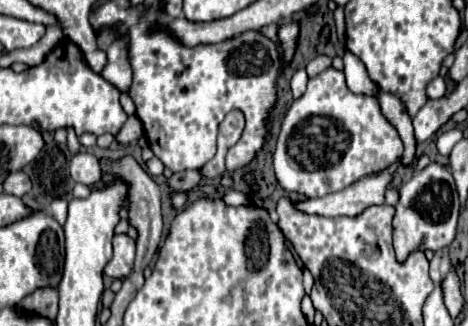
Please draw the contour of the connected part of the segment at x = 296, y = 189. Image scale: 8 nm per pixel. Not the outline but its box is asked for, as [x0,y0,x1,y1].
[274,66,402,198]

